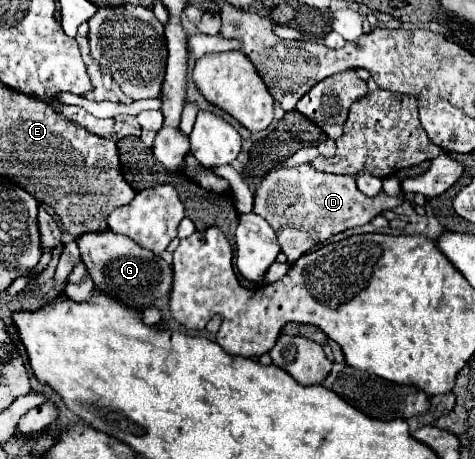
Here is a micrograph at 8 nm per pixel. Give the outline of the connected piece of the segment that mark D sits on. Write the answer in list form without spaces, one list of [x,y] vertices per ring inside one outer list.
[[[300,164],[294,168],[280,168],[266,174],[254,192],[254,214],[268,220],[276,230],[282,252],[288,256],[288,262],[296,262],[310,248],[326,242],[330,236],[344,232],[346,228],[368,224],[372,218],[384,210],[392,210],[404,202],[404,196],[388,196],[386,192],[376,194],[376,198],[364,196],[352,176],[326,174],[310,164]]]

